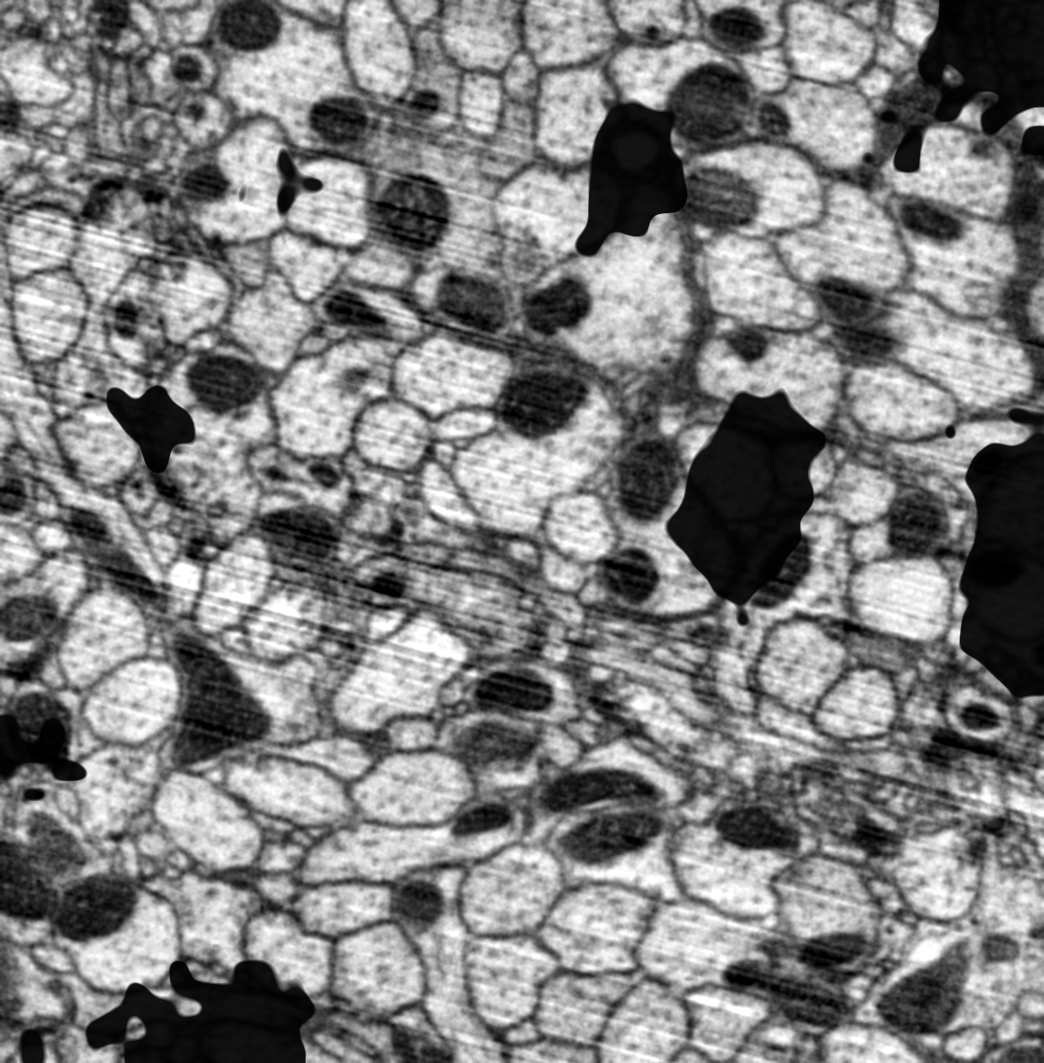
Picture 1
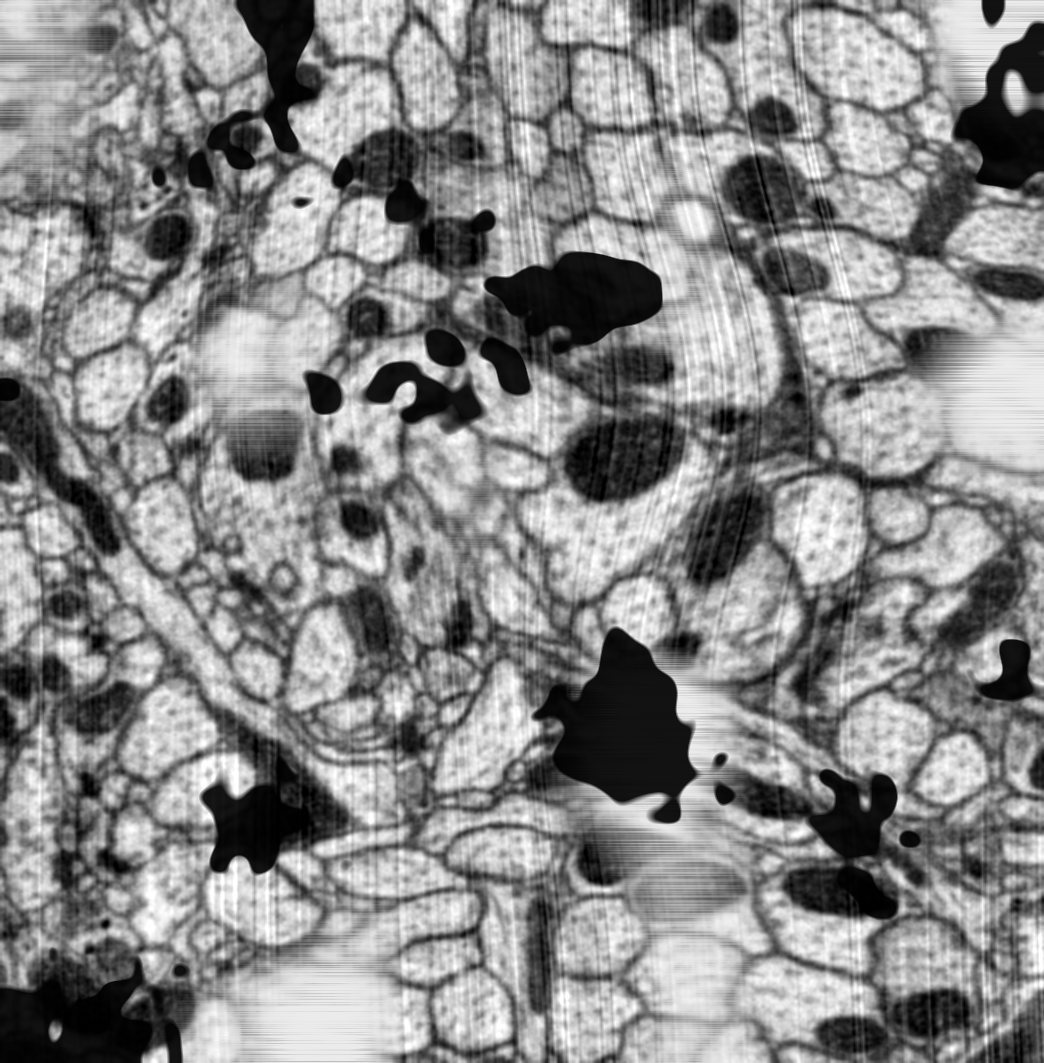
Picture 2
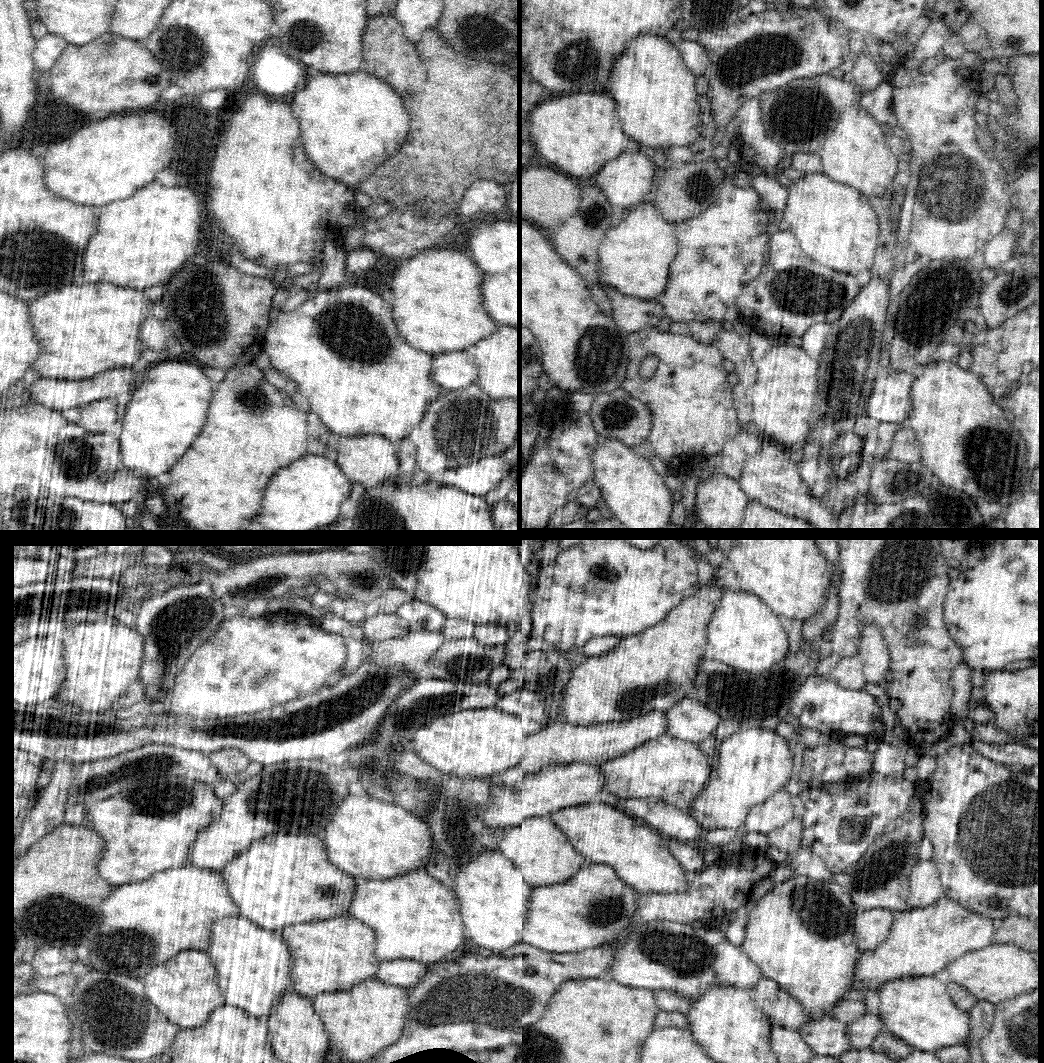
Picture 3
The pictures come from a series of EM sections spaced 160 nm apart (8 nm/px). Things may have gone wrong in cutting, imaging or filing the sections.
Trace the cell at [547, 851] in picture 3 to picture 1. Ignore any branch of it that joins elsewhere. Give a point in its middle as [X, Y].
[332, 910]

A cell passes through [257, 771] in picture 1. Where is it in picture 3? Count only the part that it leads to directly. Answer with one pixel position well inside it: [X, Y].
[559, 785]

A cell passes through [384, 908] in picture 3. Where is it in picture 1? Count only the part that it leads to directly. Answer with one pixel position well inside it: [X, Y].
[504, 975]

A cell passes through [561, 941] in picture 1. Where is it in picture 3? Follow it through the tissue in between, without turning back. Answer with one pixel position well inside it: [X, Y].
[285, 881]

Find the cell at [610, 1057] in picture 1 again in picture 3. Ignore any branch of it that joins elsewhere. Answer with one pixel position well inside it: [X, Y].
[253, 967]

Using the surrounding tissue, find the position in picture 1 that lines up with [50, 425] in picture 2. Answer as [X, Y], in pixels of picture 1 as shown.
[0, 327]

